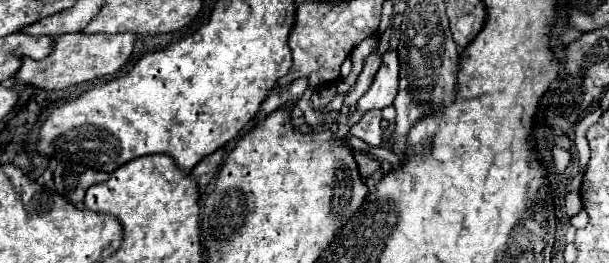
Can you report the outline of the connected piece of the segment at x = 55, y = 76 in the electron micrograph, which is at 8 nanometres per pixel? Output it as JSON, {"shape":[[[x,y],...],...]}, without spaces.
{"shape":[[[64,33],[56,37],[52,53],[42,61],[22,59],[22,67],[16,73],[18,83],[30,83],[42,89],[64,89],[96,77],[116,73],[132,55],[136,33]]]}

